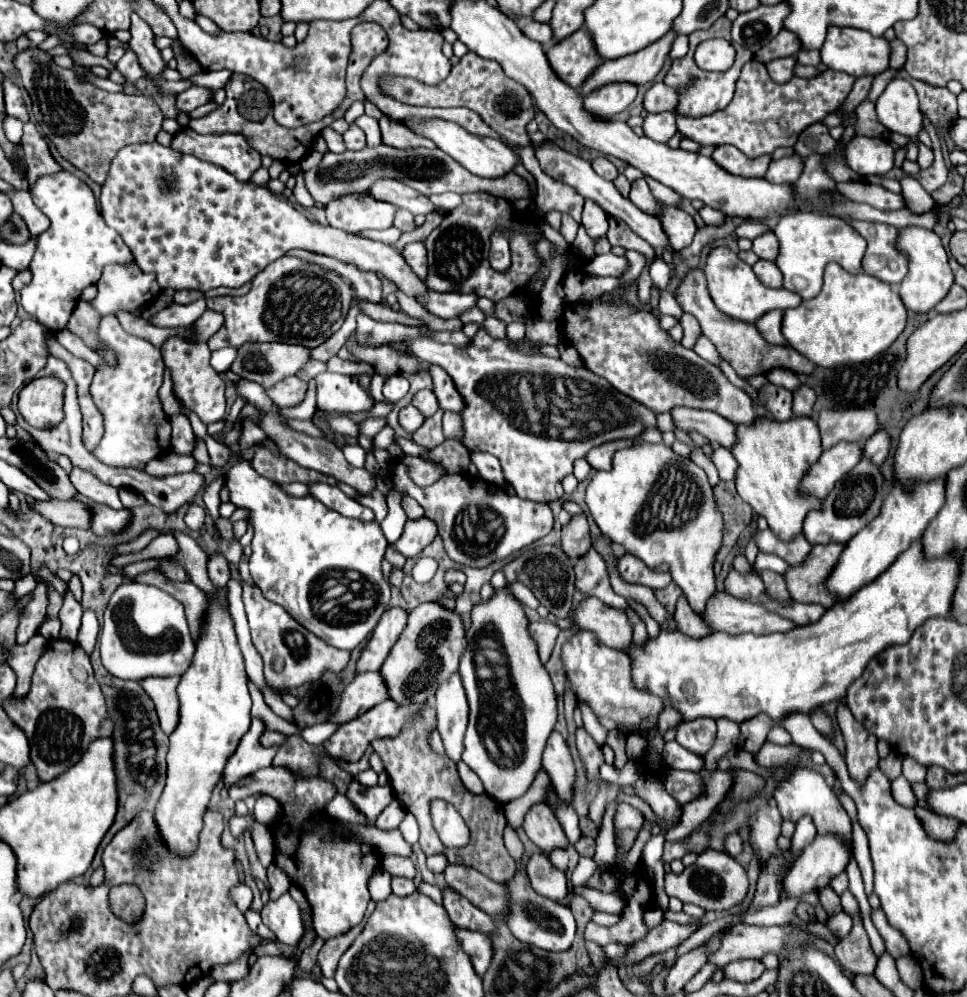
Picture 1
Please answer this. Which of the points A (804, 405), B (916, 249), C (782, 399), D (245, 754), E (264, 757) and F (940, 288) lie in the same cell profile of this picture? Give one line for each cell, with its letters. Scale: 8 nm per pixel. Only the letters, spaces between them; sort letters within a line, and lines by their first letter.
A
B F
C
D E

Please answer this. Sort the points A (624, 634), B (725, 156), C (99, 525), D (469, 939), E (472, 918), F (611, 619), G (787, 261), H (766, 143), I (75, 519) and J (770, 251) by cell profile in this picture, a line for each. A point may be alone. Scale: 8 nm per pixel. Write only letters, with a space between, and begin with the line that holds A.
A F
B
C
D
E
G
H
I
J

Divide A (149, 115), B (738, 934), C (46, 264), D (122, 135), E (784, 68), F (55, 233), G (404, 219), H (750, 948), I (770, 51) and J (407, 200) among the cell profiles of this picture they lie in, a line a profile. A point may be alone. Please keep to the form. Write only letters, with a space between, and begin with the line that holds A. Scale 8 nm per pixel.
A D
B H
C F
E
G
I
J

